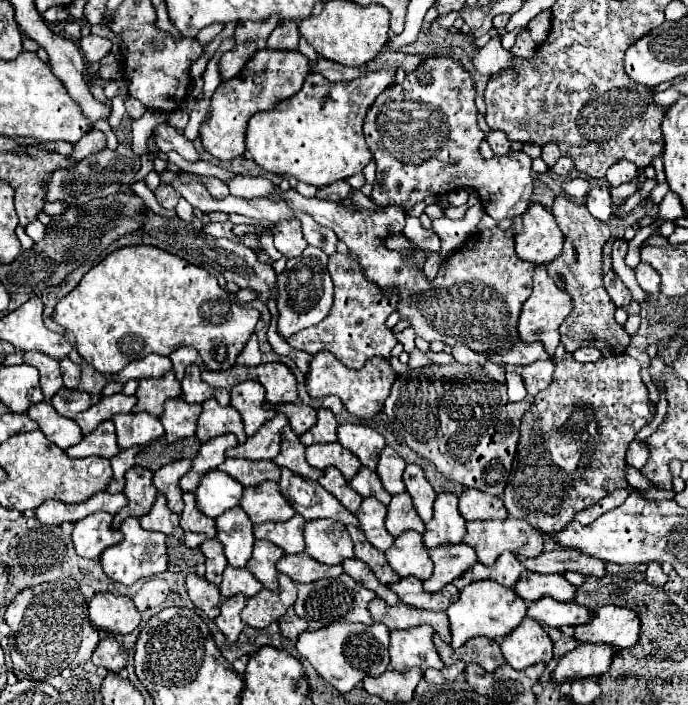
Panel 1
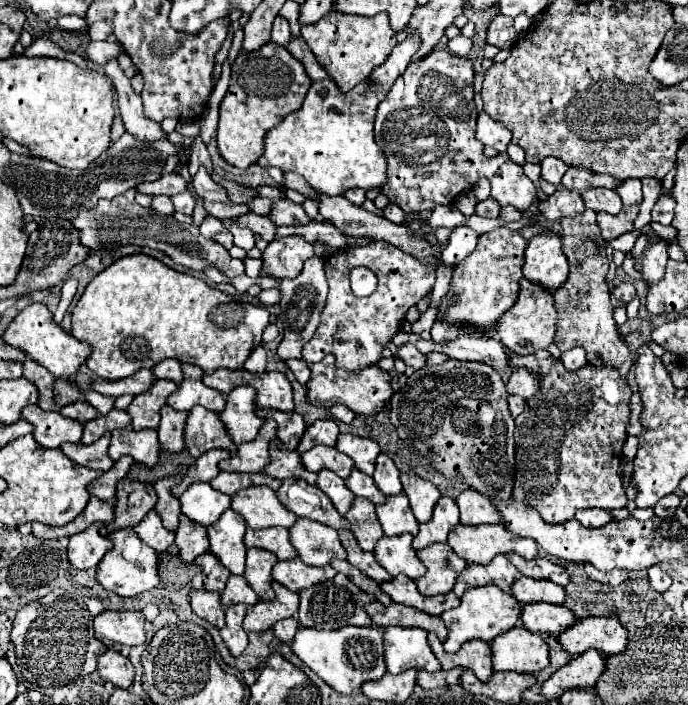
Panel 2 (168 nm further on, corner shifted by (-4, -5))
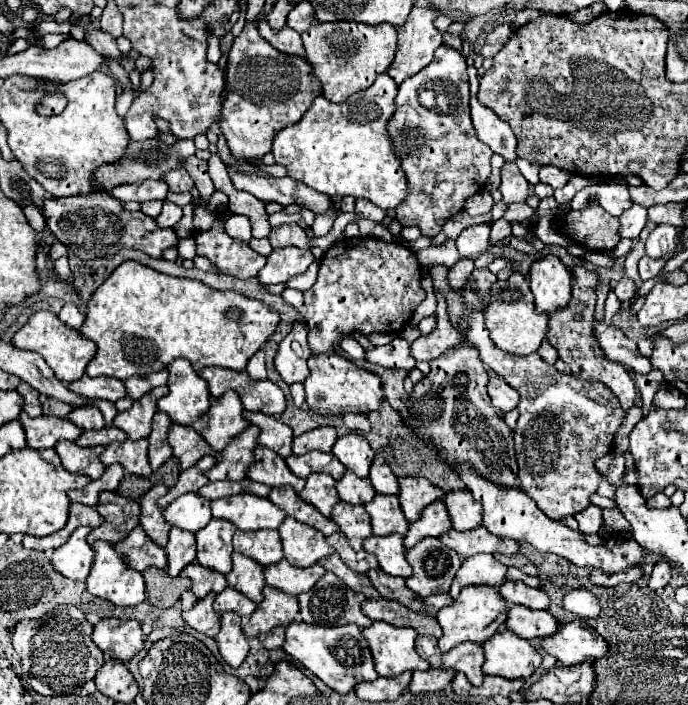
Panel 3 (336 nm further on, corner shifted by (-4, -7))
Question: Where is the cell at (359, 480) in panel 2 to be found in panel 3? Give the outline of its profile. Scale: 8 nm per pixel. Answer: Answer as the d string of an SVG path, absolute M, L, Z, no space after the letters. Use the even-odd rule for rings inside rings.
M348 470L342 480L336 482L336 490L340 500L350 504L366 504L376 496L376 490L370 486L368 478L358 478L352 470Z

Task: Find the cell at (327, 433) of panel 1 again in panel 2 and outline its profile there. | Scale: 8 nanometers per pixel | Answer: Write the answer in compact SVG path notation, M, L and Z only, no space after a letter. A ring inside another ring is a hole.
M332 418L326 420L316 420L312 426L306 428L300 444L298 444L298 452L306 452L312 446L324 444L324 446L334 446L338 438L338 424Z

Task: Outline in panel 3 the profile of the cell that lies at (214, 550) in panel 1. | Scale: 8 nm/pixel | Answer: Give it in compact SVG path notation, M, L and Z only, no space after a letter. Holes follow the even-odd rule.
M198 562L188 564L180 574L182 576L188 576L192 580L192 592L194 592L196 598L204 598L210 592L216 592L218 594L218 592L222 592L228 586L224 574L214 572L214 570L208 570L208 568L200 566Z

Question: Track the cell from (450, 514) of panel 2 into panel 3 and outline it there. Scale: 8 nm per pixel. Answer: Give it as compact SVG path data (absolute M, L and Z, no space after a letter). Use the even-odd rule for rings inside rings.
M442 500L434 502L430 508L424 510L422 518L418 522L412 522L406 536L404 536L404 546L412 548L416 542L428 536L442 536L446 530L452 528L450 514L446 514L446 506Z

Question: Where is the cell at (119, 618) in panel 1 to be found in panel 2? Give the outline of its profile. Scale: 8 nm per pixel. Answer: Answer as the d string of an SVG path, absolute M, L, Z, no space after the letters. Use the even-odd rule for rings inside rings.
M102 612L94 618L94 632L102 642L106 638L112 644L120 644L118 648L140 646L146 640L142 612Z

